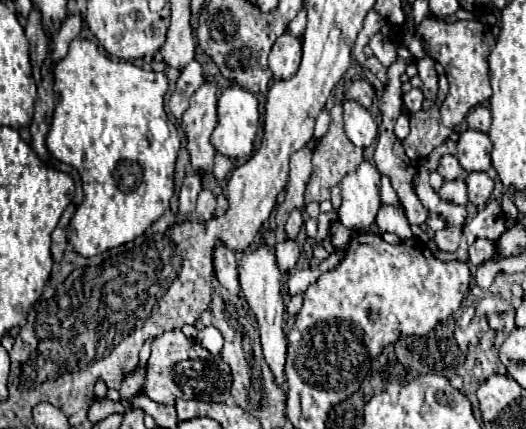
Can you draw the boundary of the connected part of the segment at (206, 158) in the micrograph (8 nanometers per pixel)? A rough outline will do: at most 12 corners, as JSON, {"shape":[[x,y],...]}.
{"shape":[[218,85],[192,95],[182,117],[196,173],[212,171]]}

